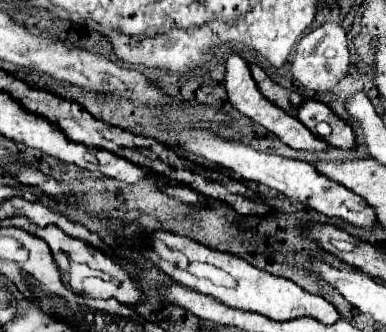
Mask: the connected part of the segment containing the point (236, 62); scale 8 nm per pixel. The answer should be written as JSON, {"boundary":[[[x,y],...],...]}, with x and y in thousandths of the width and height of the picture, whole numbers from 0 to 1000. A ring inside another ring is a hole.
{"boundary":[[[601,163],[585,181],[585,277],[591,277],[596,313],[611,331],[622,331],[627,343],[637,343],[642,355],[653,355],[658,367],[679,373],[694,398],[705,398],[710,410],[720,410],[741,440],[751,440],[762,452],[782,452],[782,458],[850,458],[855,452],[855,434],[839,428],[834,416],[813,410],[767,349],[746,343],[746,337],[731,337],[720,319],[710,319],[705,307],[694,307],[679,289],[679,277],[663,265],[663,247],[658,247],[658,235],[648,223],[642,193],[617,163]]]}

